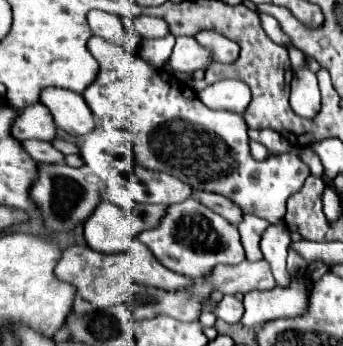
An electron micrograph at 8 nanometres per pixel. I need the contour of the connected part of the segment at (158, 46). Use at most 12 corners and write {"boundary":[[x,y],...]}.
{"boundary":[[171,33],[163,39],[143,39],[139,55],[162,68],[175,45]]}

